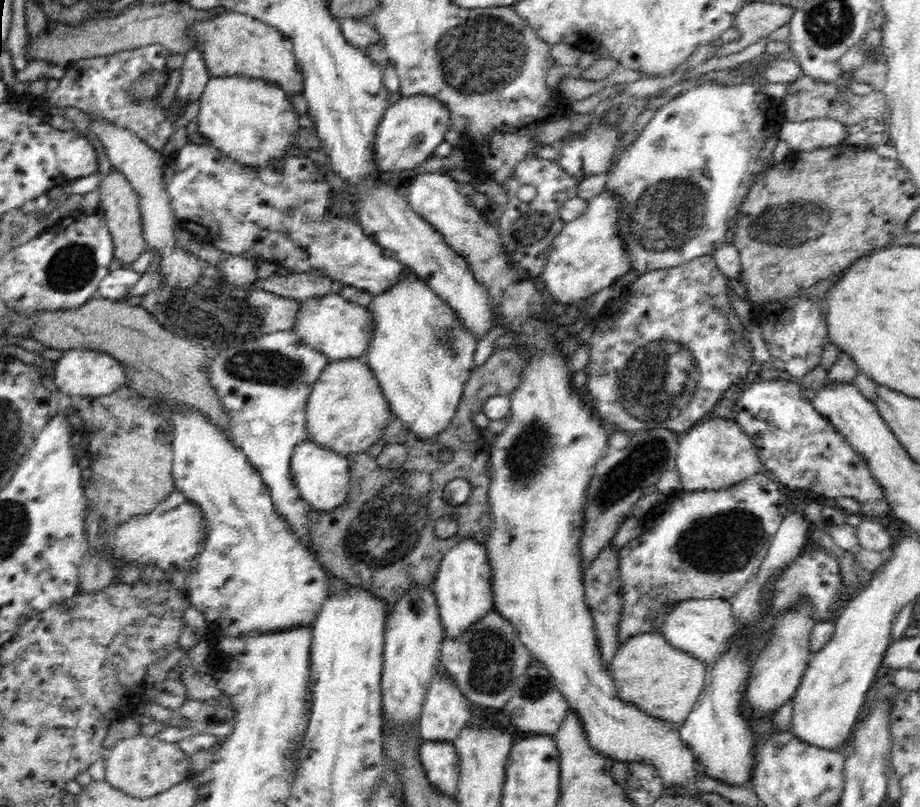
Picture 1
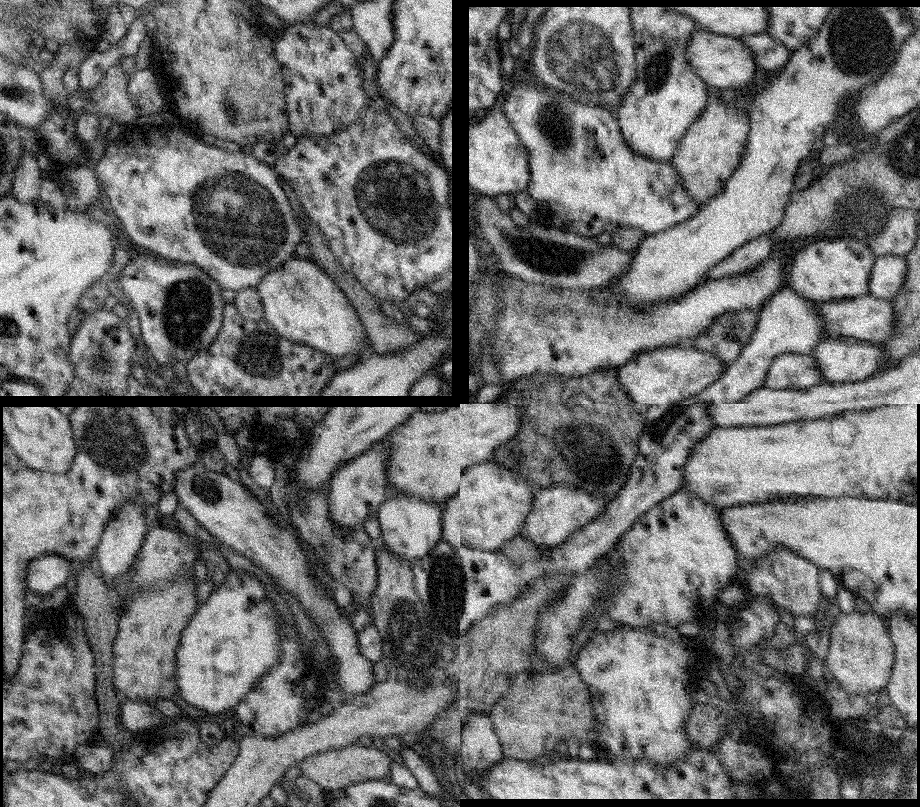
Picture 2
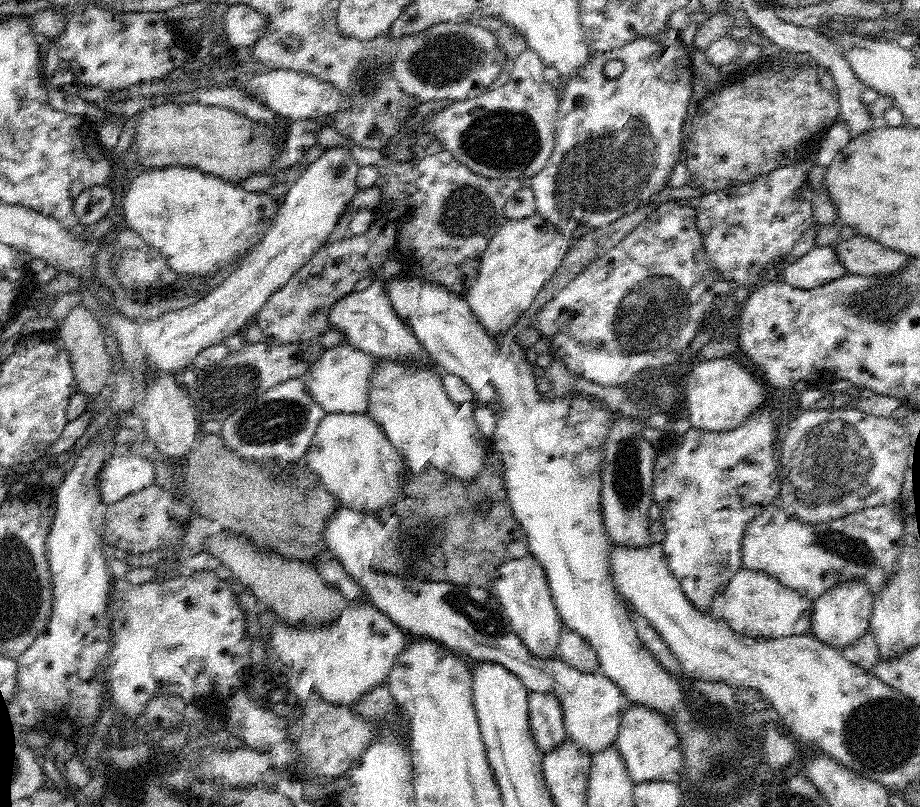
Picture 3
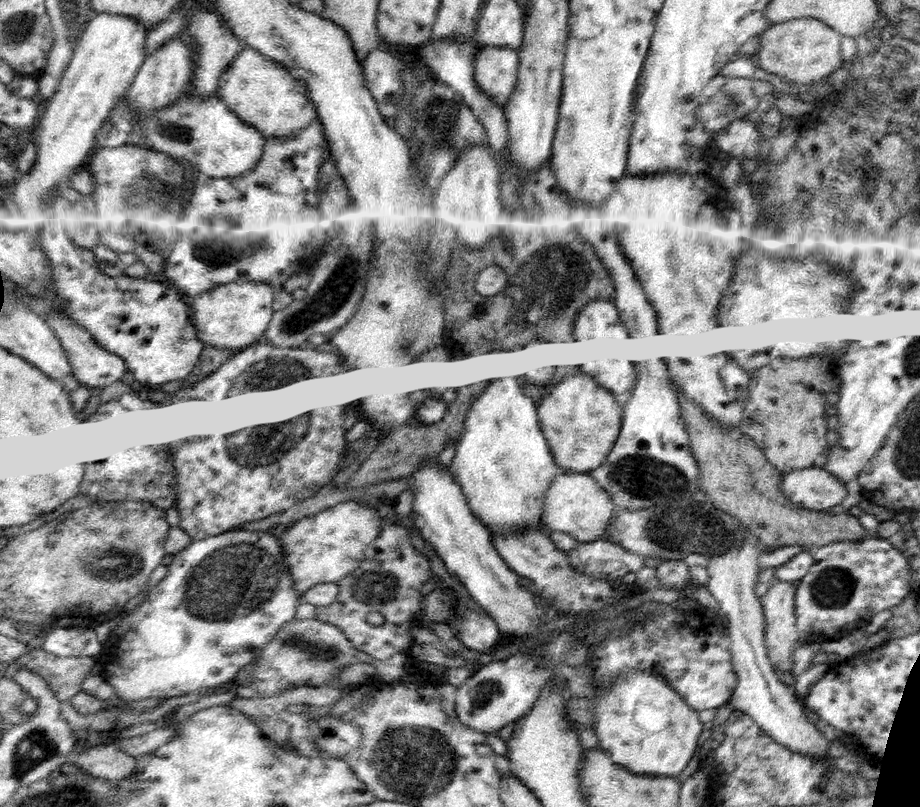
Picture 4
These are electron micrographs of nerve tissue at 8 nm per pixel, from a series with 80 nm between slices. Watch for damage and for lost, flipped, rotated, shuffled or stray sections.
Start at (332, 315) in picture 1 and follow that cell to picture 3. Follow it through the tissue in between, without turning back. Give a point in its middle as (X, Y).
(338, 382)

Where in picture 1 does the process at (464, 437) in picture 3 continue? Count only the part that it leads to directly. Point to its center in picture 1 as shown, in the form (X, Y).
(422, 359)

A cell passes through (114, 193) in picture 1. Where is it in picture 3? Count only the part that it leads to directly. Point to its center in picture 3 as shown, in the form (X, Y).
(83, 339)

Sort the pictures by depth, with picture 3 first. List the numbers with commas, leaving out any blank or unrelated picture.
3, 2, 4, 1

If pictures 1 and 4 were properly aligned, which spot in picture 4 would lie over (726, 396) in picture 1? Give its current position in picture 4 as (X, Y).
(205, 376)

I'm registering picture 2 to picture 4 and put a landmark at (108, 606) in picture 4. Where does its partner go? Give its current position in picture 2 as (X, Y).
(186, 112)

